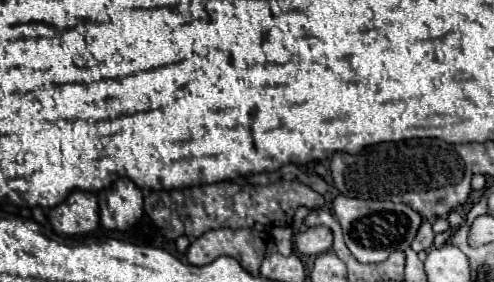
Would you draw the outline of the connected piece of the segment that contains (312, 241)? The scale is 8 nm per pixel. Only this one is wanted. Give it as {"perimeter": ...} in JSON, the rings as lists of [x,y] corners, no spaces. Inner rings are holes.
{"perimeter":[[[316,226],[308,228],[306,232],[294,232],[292,244],[304,256],[318,256],[332,248],[332,234],[324,226]]]}

